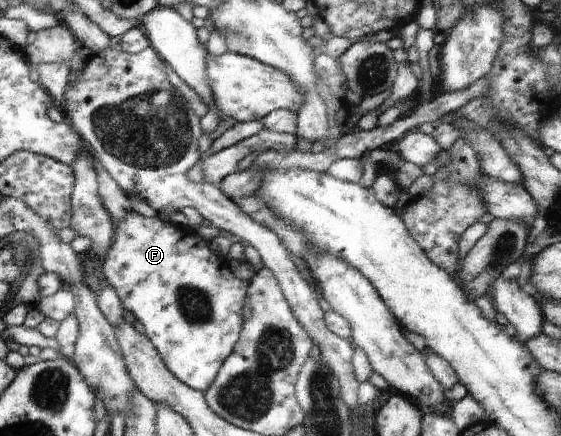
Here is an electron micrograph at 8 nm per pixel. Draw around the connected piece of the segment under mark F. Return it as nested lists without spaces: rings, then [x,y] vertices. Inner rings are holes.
[[[128,211],[122,218],[115,224],[115,235],[111,247],[106,254],[106,258],[103,263],[103,278],[107,284],[114,290],[117,290],[119,299],[122,301],[123,307],[134,314],[135,318],[140,321],[140,324],[144,326],[145,335],[152,341],[154,348],[160,353],[162,360],[168,367],[168,370],[184,384],[187,384],[190,388],[199,390],[201,393],[205,393],[208,387],[214,382],[222,363],[226,360],[226,357],[232,352],[234,345],[239,339],[241,328],[243,327],[243,310],[247,304],[247,288],[249,283],[238,279],[232,270],[229,268],[227,259],[219,257],[216,251],[213,251],[206,245],[207,235],[203,231],[192,233],[184,230],[178,226],[174,226],[168,221],[164,221],[157,217],[145,217],[137,213],[136,211]]]

